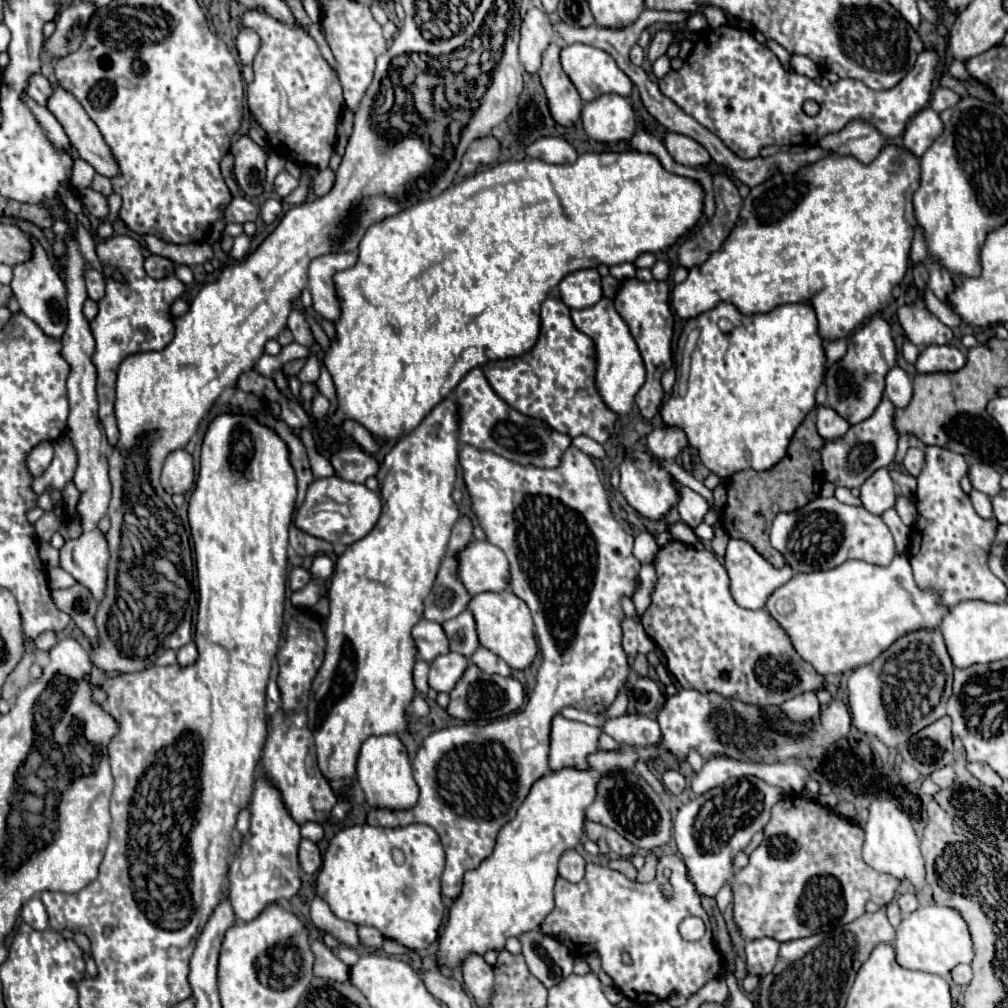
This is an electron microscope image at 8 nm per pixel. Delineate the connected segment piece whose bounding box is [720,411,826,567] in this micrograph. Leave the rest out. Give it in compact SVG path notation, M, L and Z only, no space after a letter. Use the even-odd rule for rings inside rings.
M810 411L806 415L806 419L802 421L802 425L798 427L798 431L790 443L790 449L788 449L786 457L782 459L784 463L778 463L774 469L762 471L762 473L752 471L752 469L738 471L736 475L730 477L730 481L726 485L728 501L720 513L720 523L726 525L724 529L728 531L728 535L732 539L748 541L774 567L784 565L784 557L770 545L770 525L772 525L774 517L780 513L778 499L788 497L788 511L794 511L794 509L804 507L810 499L816 499L820 495L820 489L824 483L820 451L824 445L826 445L826 441L822 441L822 437L816 431L816 411Z

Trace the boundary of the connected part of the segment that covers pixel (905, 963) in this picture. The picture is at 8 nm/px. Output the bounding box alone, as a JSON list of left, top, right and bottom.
[896,905,974,975]

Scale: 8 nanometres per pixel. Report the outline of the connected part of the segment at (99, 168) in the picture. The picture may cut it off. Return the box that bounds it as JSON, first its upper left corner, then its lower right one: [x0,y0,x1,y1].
[48,87,118,177]

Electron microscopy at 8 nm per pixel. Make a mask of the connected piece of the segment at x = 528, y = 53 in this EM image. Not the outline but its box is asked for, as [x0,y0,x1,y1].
[520,7,554,73]

